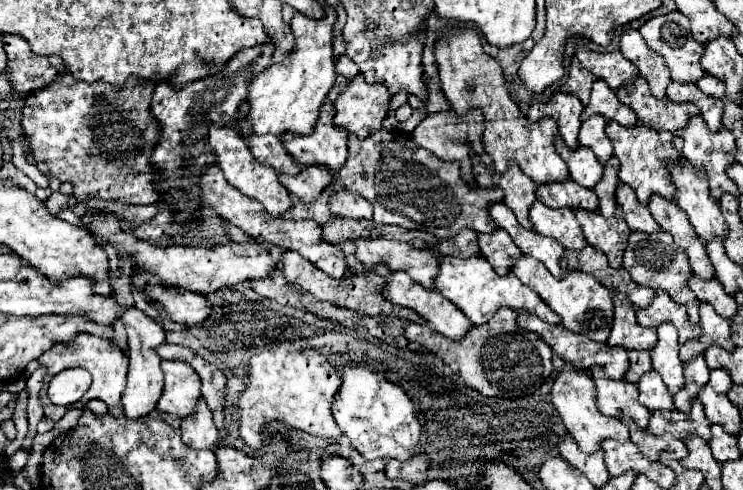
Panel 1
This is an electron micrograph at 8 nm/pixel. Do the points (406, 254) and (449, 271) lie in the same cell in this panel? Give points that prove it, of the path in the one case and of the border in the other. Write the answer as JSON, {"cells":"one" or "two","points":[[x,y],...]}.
{"cells":"two","points":[[435,290],[435,280],[440,272],[439,256]]}

